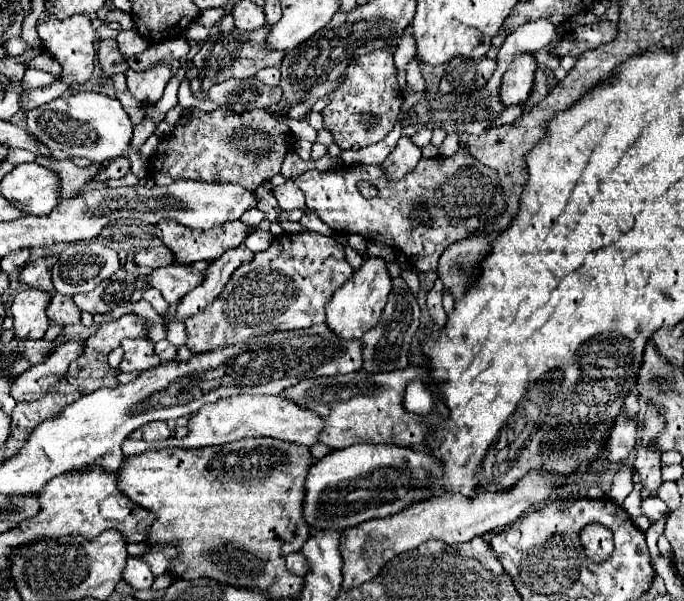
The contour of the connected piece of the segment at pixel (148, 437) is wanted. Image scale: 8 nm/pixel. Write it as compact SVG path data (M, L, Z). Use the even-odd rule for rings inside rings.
M153 421L153 423L143 425L141 429L133 431L129 437L131 437L131 439L143 439L143 441L165 441L165 439L171 437L171 431L169 431L167 423Z

